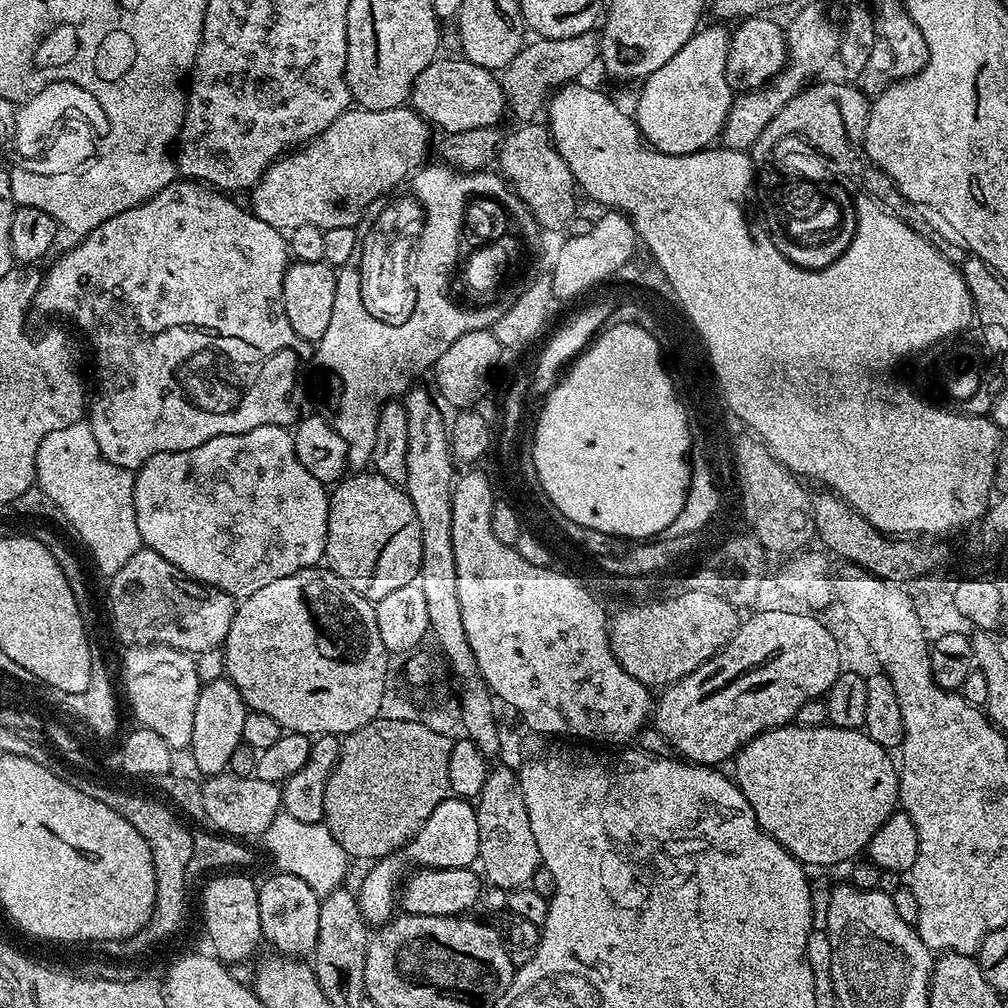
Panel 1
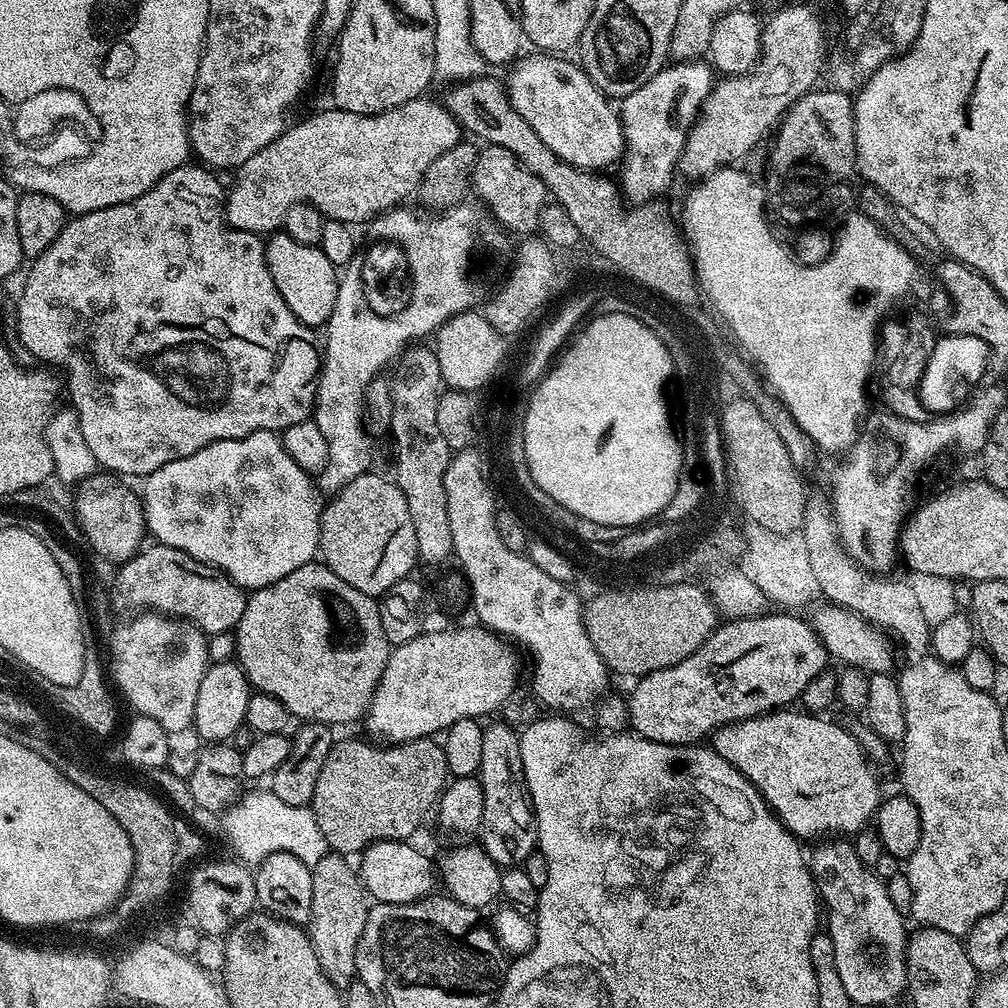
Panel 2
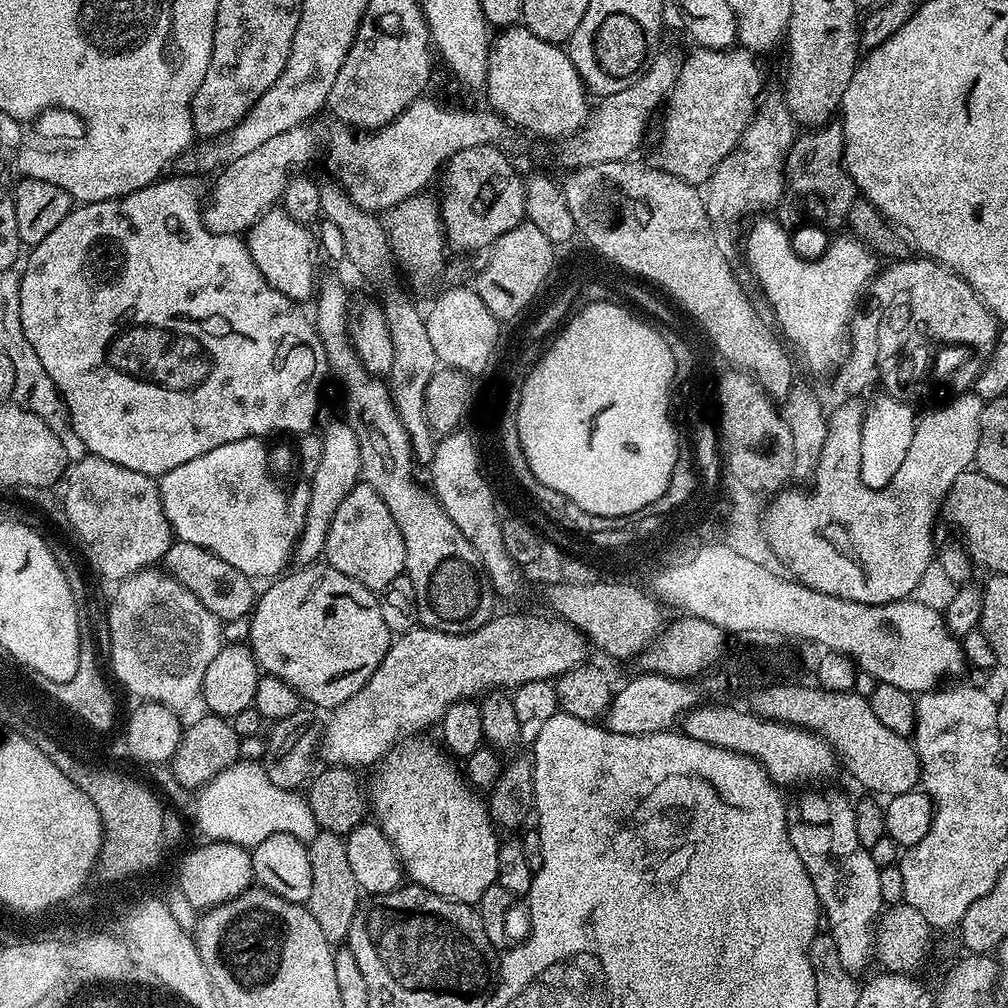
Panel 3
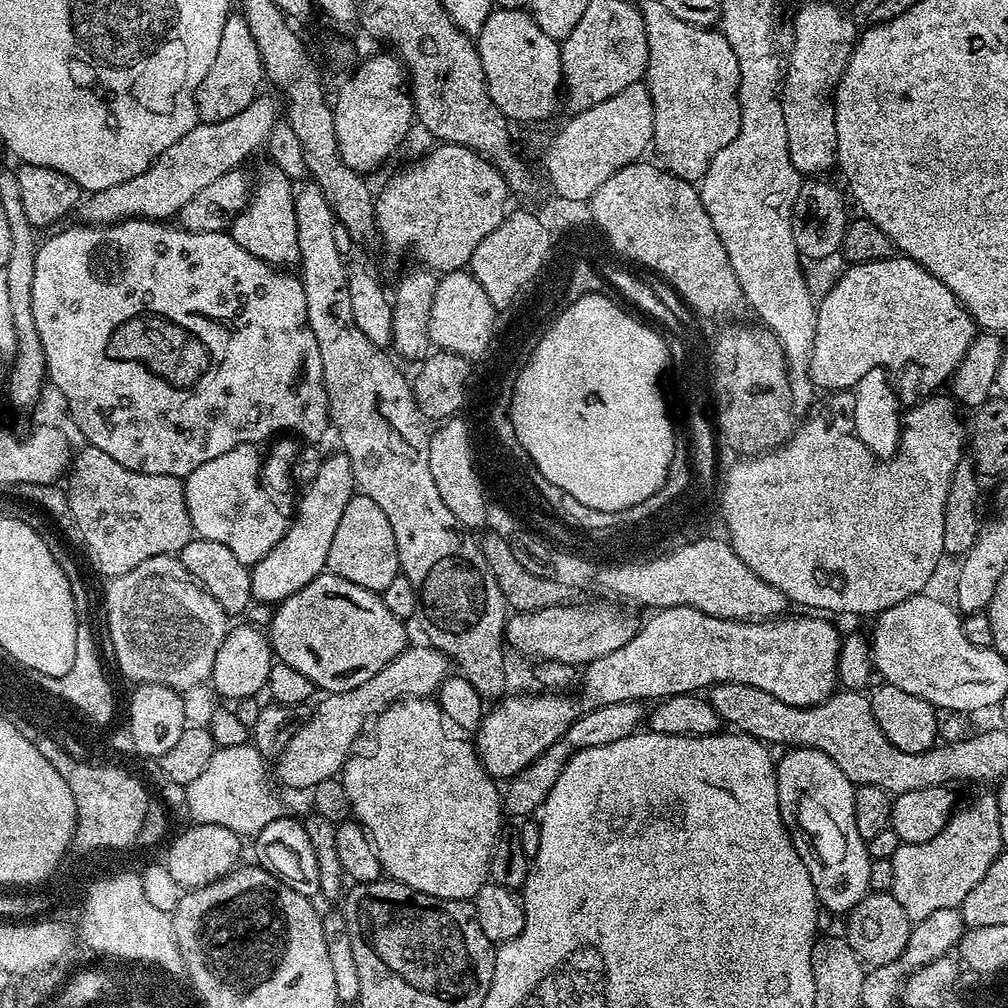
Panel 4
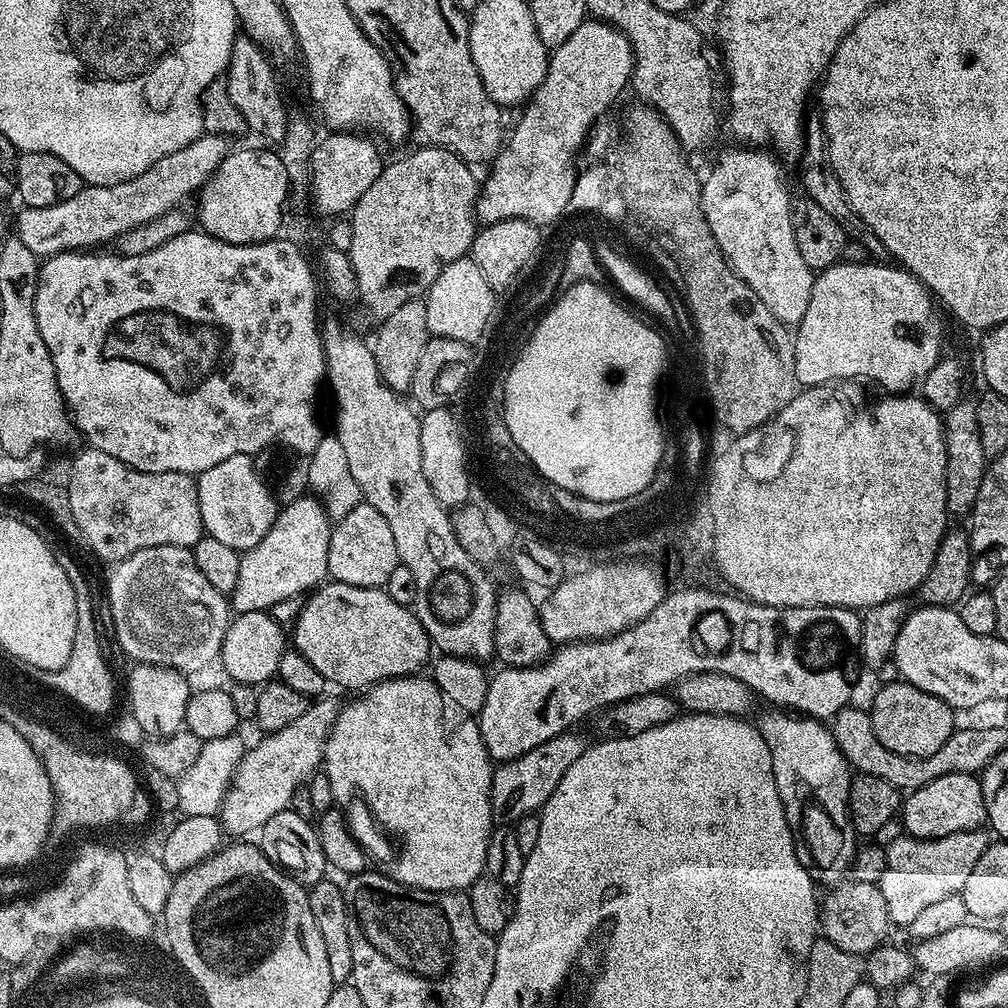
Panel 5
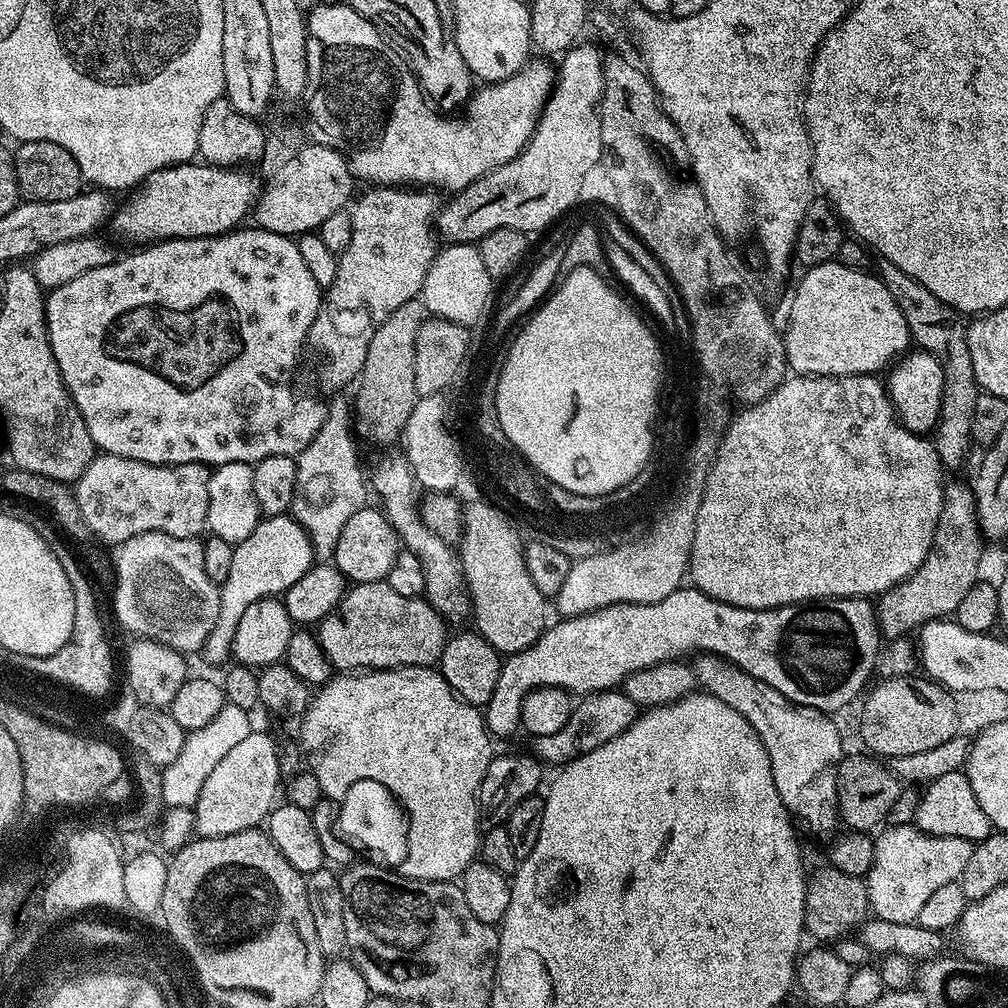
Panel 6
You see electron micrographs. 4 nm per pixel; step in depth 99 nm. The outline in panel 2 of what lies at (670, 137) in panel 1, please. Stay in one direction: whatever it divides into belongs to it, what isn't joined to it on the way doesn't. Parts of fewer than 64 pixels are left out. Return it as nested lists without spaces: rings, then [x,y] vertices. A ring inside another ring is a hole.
[[[685,60],[683,62],[672,62],[660,69],[638,90],[623,97],[620,105],[621,124],[624,128],[624,156],[620,163],[621,195],[629,207],[646,205],[657,201],[672,184],[674,174],[676,175],[680,156],[684,152],[686,138],[689,130],[696,123],[706,98],[712,93],[714,83],[714,69],[711,63],[699,60]]]

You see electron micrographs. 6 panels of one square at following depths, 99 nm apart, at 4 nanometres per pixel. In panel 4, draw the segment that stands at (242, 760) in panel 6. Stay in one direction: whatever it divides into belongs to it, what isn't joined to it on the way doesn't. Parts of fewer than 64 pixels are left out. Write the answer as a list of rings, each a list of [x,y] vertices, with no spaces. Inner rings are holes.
[[[423,647],[405,648],[398,658],[394,658],[394,662],[382,666],[382,670],[378,670],[370,682],[362,682],[362,686],[354,686],[354,690],[327,693],[323,697],[324,701],[311,709],[308,719],[294,734],[294,738],[290,738],[283,754],[278,757],[276,772],[274,768],[275,779],[277,776],[288,788],[311,790],[318,782],[339,777],[369,721],[396,700],[409,696],[431,697],[448,679],[450,661],[437,648]]]

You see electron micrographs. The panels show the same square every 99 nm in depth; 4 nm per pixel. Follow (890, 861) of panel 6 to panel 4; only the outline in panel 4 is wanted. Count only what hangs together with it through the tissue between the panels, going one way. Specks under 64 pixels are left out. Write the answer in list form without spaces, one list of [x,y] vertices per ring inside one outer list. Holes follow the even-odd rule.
[[[995,795],[980,796],[976,804],[963,808],[953,812],[944,829],[934,834],[930,842],[901,844],[891,858],[894,866],[891,894],[912,922],[934,914],[934,910],[959,908],[1005,847]]]

